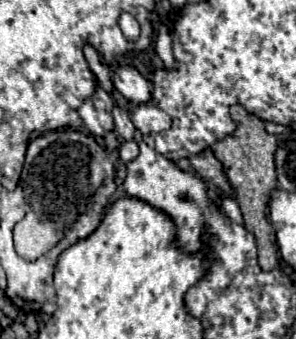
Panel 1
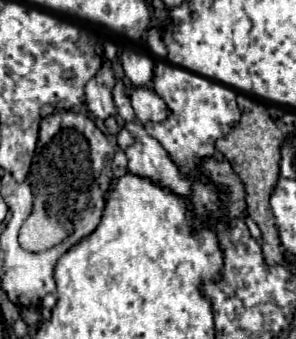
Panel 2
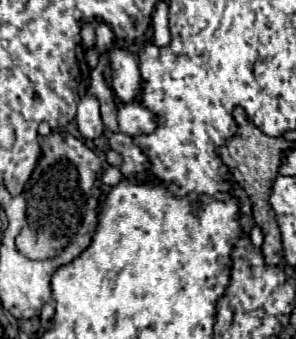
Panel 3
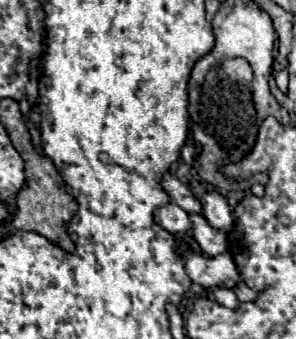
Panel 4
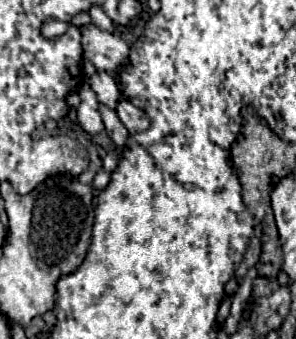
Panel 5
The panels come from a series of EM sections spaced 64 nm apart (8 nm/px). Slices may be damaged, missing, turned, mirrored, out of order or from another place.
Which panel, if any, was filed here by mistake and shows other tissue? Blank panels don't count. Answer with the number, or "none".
none

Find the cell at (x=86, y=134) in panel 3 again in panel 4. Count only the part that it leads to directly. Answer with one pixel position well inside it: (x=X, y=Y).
(x=215, y=210)

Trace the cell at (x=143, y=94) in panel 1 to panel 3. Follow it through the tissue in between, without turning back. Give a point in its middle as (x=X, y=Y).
(x=126, y=79)

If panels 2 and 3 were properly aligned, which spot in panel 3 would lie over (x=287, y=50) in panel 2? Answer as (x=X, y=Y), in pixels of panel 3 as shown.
(x=290, y=35)

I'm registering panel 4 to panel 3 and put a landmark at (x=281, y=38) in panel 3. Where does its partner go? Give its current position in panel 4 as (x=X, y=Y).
(x=46, y=329)

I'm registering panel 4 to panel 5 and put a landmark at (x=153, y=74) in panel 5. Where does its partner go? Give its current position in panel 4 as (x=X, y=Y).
(x=165, y=264)

